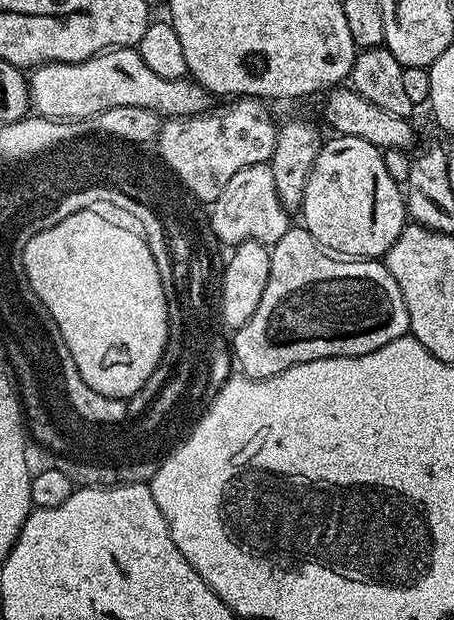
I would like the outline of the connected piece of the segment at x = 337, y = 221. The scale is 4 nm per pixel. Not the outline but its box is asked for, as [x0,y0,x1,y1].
[301,134,409,260]

